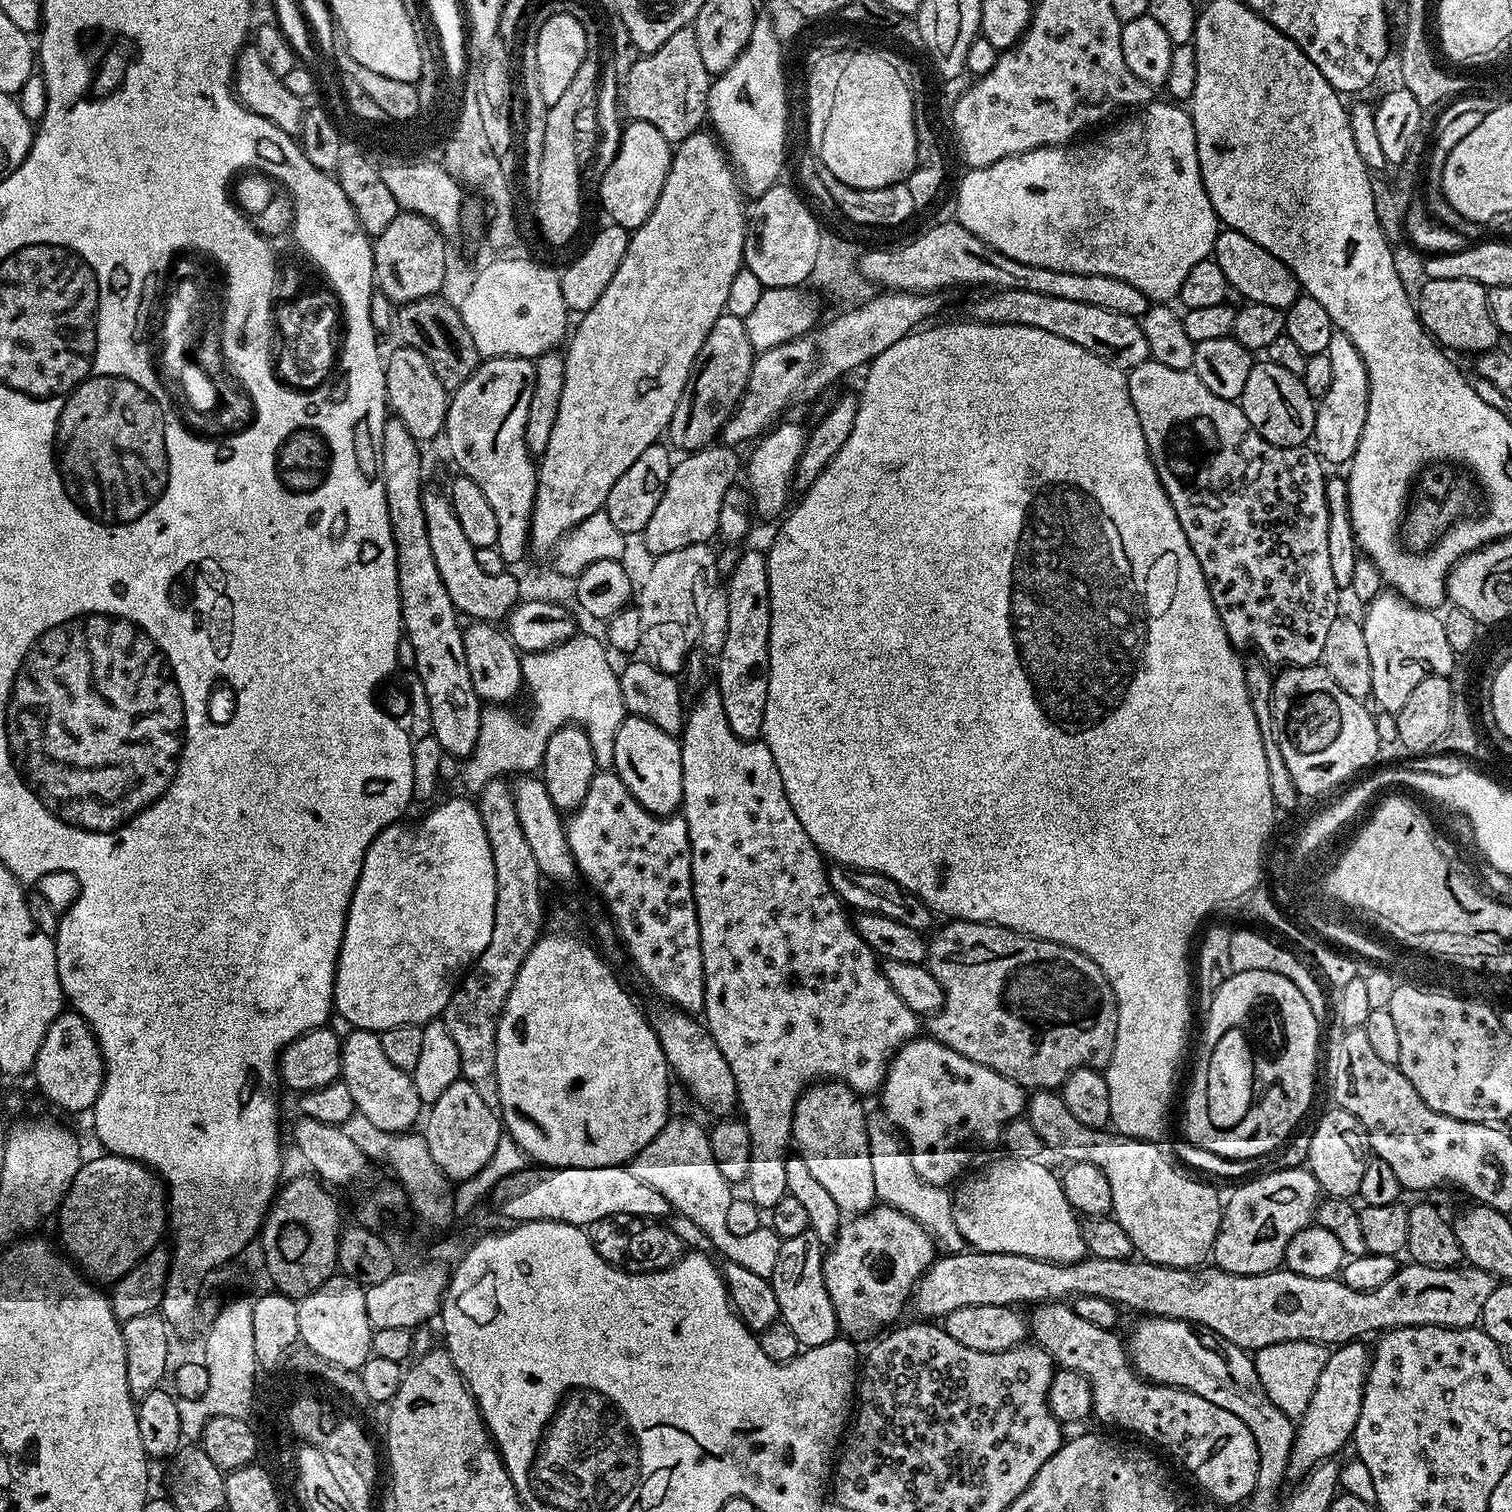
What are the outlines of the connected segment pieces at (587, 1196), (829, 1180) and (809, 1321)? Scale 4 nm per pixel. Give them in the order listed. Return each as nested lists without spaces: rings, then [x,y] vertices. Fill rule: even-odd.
[[[525,1166],[520,1171],[502,1178],[490,1193],[490,1201],[508,1222],[553,1220],[584,1228],[590,1222],[598,1222],[614,1214],[634,1214],[664,1218],[670,1206],[658,1190],[646,1186],[646,1182],[632,1173],[631,1167],[594,1166],[593,1168],[550,1168]]]
[[[813,1082],[804,1089],[792,1115],[792,1139],[795,1151],[810,1166],[810,1174],[818,1178],[830,1198],[838,1202],[841,1213],[863,1214],[877,1203],[874,1186],[874,1166],[871,1164],[871,1147],[868,1145],[868,1123],[864,1118],[861,1097],[847,1084],[839,1082]]]
[[[811,1230],[794,1234],[794,1238],[781,1243],[778,1262],[774,1262],[770,1277],[774,1298],[777,1299],[779,1319],[790,1326],[790,1330],[794,1330],[798,1342],[805,1349],[817,1348],[838,1336],[834,1306],[824,1281],[825,1251],[825,1245],[820,1243],[818,1234]]]

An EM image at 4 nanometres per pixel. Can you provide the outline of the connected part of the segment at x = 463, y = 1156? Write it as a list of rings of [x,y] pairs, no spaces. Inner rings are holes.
[[[463,1078],[456,1080],[442,1093],[442,1098],[427,1109],[422,1133],[438,1170],[452,1182],[474,1178],[490,1162],[502,1135],[502,1121],[497,1109],[487,1104]],[[428,1116],[428,1121],[427,1120]]]

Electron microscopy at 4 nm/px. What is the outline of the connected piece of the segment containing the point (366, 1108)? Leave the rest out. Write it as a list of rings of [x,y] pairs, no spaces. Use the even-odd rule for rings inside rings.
[[[352,1030],[349,1033],[340,1045],[340,1076],[350,1089],[356,1111],[370,1118],[379,1130],[407,1133],[413,1127],[411,1124],[422,1116],[418,1090],[414,1090],[411,1075],[398,1070],[398,1066],[392,1065],[386,1054],[382,1054],[382,1042],[377,1033],[367,1030]]]

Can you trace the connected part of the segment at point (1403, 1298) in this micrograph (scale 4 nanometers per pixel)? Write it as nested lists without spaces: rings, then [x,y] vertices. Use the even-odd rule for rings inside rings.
[[[961,1250],[941,1255],[932,1261],[914,1289],[914,1304],[916,1300],[917,1310],[924,1315],[921,1317],[943,1318],[962,1306],[1021,1306],[1020,1304],[1024,1303],[1034,1306],[1039,1302],[1064,1302],[1078,1295],[1101,1296],[1117,1306],[1126,1306],[1140,1312],[1136,1314],[1187,1320],[1201,1329],[1216,1333],[1223,1340],[1237,1344],[1239,1348],[1259,1350],[1287,1340],[1312,1340],[1325,1346],[1339,1346],[1357,1338],[1364,1338],[1360,1336],[1366,1335],[1367,1332],[1379,1333],[1381,1330],[1410,1326],[1471,1328],[1479,1321],[1486,1298],[1494,1294],[1497,1283],[1497,1277],[1481,1268],[1431,1268],[1425,1264],[1408,1262],[1405,1268],[1404,1265],[1397,1267],[1396,1273],[1386,1282],[1382,1282],[1382,1286],[1363,1292],[1346,1286],[1340,1278],[1306,1278],[1306,1274],[1287,1270],[1239,1276],[1223,1272],[1215,1266],[1167,1268],[1161,1264],[1149,1264],[1143,1258],[1111,1260],[1092,1256],[1078,1261],[1077,1264],[1055,1264],[1049,1260],[1039,1260],[1022,1254]]]

